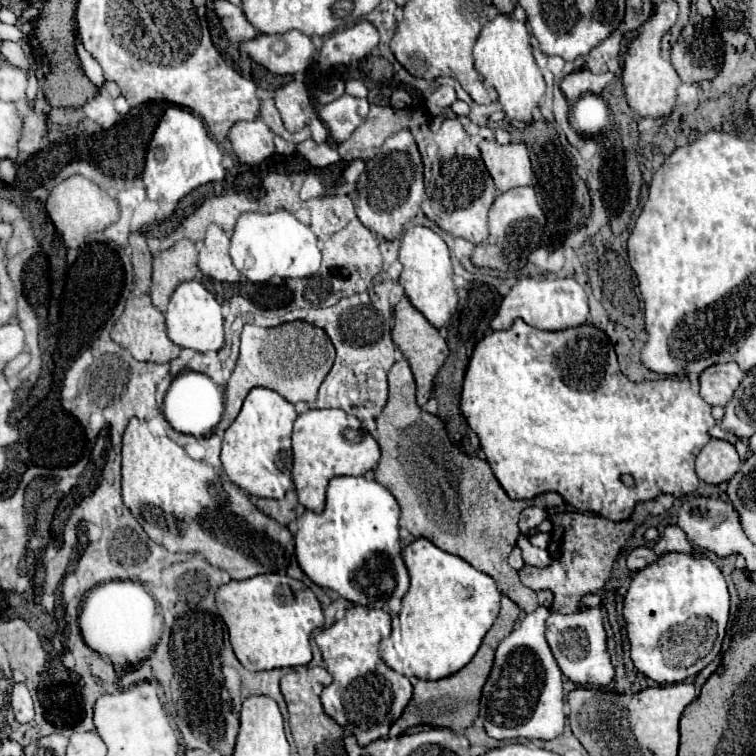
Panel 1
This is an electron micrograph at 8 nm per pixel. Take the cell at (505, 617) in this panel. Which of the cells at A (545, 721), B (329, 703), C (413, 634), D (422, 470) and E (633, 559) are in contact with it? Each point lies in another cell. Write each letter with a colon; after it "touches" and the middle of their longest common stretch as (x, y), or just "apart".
A: touches (492, 665)
B: touches (403, 709)
C: touches (473, 655)
D: touches (513, 601)
E: apart

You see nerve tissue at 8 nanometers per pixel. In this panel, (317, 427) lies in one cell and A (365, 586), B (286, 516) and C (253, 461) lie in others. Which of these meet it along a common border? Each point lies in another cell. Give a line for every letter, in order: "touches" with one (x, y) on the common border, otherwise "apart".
A: touches (327, 487)
B: touches (296, 495)
C: touches (291, 451)

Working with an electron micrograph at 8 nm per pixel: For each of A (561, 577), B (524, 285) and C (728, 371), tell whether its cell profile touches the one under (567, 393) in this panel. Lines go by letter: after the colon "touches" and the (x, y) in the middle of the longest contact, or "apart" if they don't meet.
A: touches (631, 511)
B: touches (537, 327)
C: touches (701, 395)

